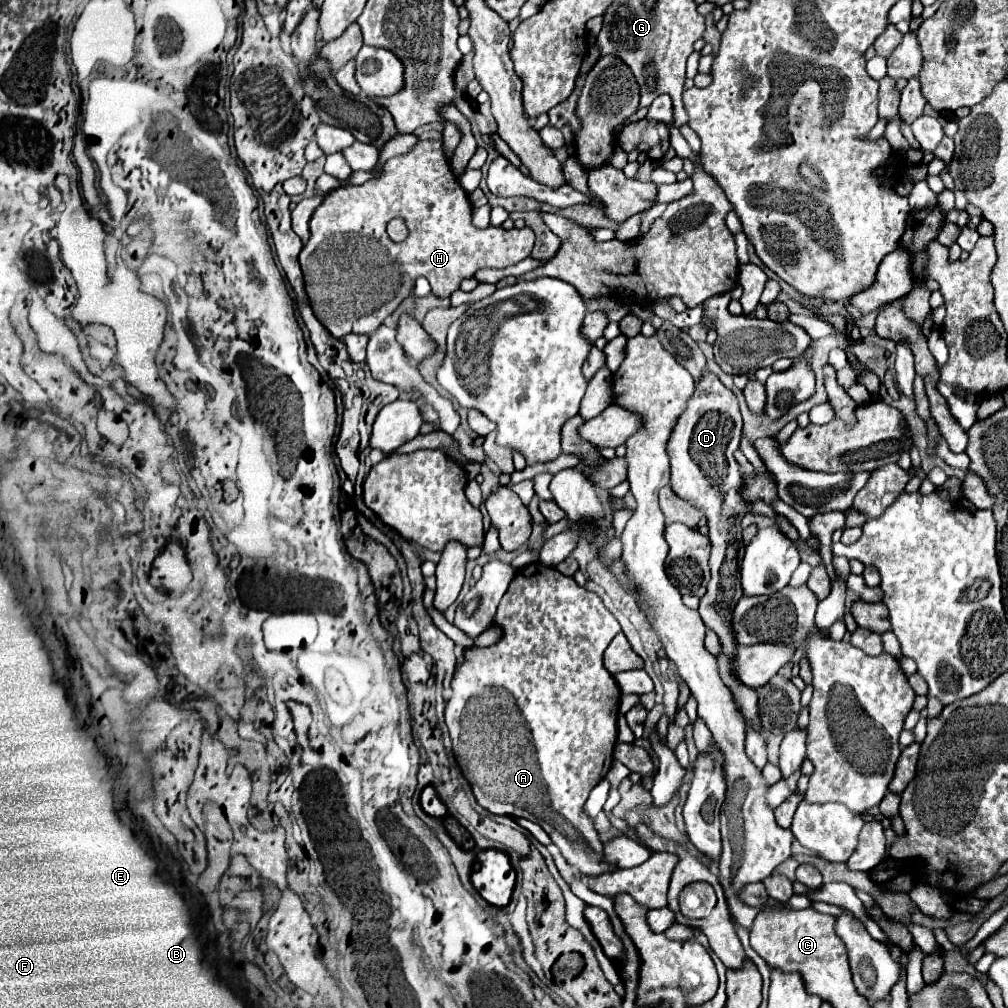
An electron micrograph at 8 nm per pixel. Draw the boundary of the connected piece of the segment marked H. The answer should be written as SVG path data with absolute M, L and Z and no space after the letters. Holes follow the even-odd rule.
M420 141L408 155L388 159L378 177L362 185L340 185L324 195L322 205L312 213L310 239L304 243L298 261L304 275L306 295L316 319L336 337L342 339L348 333L370 335L378 325L396 311L402 299L406 299L416 277L426 277L432 285L432 293L438 297L450 297L460 287L462 279L474 277L478 269L492 267L504 269L526 259L534 245L534 231L488 227L478 229L472 225L472 205L466 191L452 173L440 141ZM394 217L402 217L408 225L408 237L402 243L392 243L386 235L386 223Z

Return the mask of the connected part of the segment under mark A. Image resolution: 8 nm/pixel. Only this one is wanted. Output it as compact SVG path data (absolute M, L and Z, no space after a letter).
M530 563L522 569L516 571L516 577L512 579L512 585L508 587L506 595L502 597L498 611L494 615L492 621L494 627L500 627L502 637L490 645L490 647L474 647L474 649L466 649L462 655L460 665L454 671L452 677L452 695L446 701L444 707L444 719L448 725L448 733L452 739L452 753L462 769L462 775L468 779L470 787L474 785L474 797L478 801L480 807L484 807L486 811L494 813L494 815L508 815L514 819L528 819L528 821L536 821L552 839L552 843L560 849L562 857L574 865L582 875L602 875L608 871L616 871L614 865L602 863L602 841L598 839L598 833L592 825L592 819L584 813L584 801L588 799L590 791L606 777L610 765L612 765L612 751L614 751L614 743L616 743L616 717L618 717L618 703L620 703L620 689L614 681L614 677L606 671L606 667L602 665L602 655L606 651L606 647L610 645L610 641L622 631L620 623L614 619L614 615L604 607L602 599L592 593L586 591L584 587L580 587L572 577L562 575L560 571L556 571L554 567L548 565L540 565Z

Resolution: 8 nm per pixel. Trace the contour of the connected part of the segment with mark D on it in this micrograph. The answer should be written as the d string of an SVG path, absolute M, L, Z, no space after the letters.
M706 371L704 377L698 381L696 391L688 401L688 407L680 415L668 441L668 455L672 465L670 485L680 499L696 505L708 517L708 527L710 527L708 537L712 541L712 555L710 555L712 579L708 583L704 597L700 599L698 613L706 623L706 627L716 631L718 637L722 639L722 653L716 657L720 665L720 677L732 689L734 699L742 715L746 717L746 723L752 723L762 731L762 725L758 719L756 691L740 685L740 681L736 681L736 677L732 675L732 655L736 651L736 643L730 629L730 619L732 619L736 601L742 597L740 561L744 557L744 543L742 543L740 519L744 517L744 509L748 507L740 495L742 471L734 459L734 451L740 445L740 435L742 435L742 417L740 417L736 395L728 387L724 387L714 373Z

